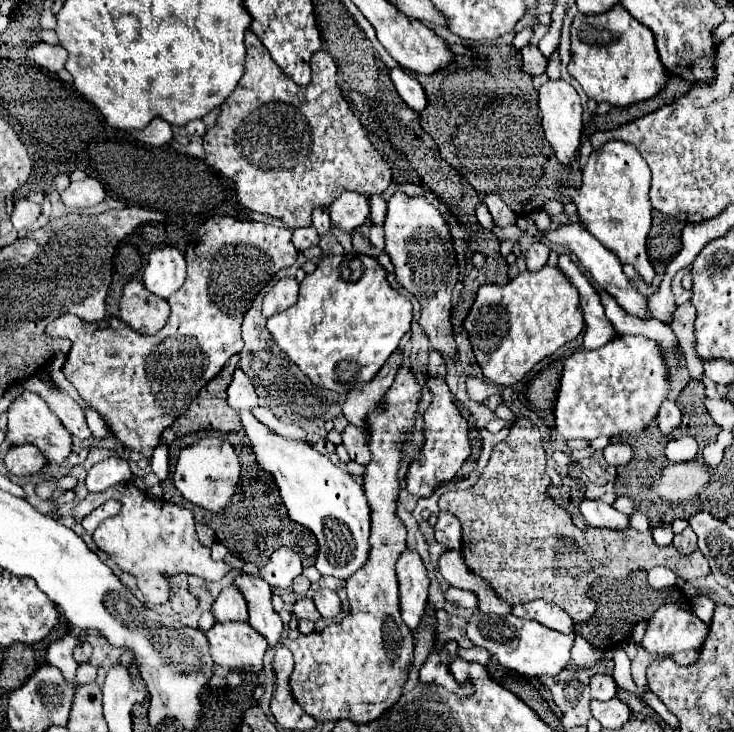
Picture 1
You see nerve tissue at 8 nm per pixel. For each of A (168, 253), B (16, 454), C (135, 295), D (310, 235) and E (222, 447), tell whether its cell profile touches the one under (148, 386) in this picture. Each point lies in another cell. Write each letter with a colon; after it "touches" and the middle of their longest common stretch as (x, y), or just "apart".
A: touches (184, 278)
B: apart
C: touches (147, 334)
D: touches (292, 241)
E: apart

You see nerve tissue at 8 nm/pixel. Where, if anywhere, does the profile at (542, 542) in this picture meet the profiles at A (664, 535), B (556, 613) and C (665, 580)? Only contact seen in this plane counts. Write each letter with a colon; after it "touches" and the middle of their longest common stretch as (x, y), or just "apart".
A: touches (656, 543)
B: touches (550, 603)
C: touches (666, 567)

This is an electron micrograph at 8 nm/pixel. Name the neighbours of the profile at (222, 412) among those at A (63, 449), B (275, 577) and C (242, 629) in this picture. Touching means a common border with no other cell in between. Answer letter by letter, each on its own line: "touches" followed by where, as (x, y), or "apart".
A: apart
B: apart
C: apart

